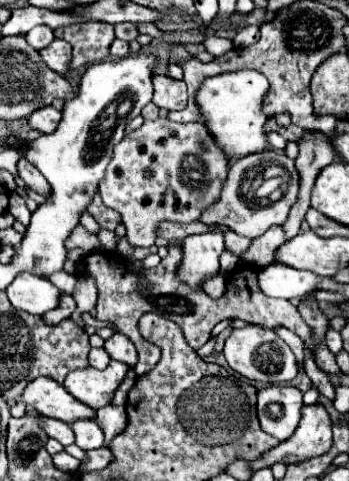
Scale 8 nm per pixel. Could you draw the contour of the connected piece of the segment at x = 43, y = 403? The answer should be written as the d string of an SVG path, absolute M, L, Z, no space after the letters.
M38 376L36 380L28 382L22 392L22 402L42 416L50 416L66 424L72 424L80 418L96 418L92 408L80 404L72 394L66 392L62 384L48 376Z

